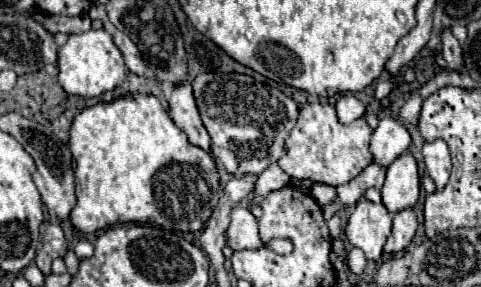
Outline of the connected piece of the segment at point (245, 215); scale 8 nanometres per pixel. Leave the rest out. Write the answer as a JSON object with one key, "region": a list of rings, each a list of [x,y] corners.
{"region":[[[234,207],[230,225],[226,229],[226,243],[230,249],[256,249],[262,247],[258,237],[258,223],[248,207]]]}

